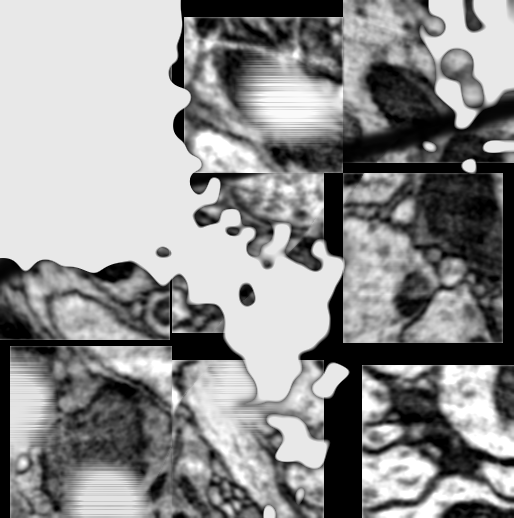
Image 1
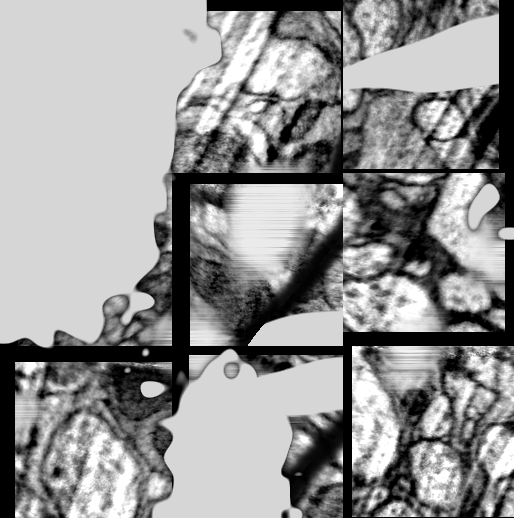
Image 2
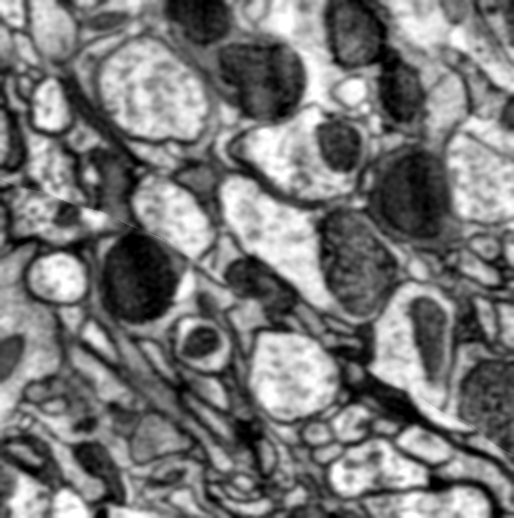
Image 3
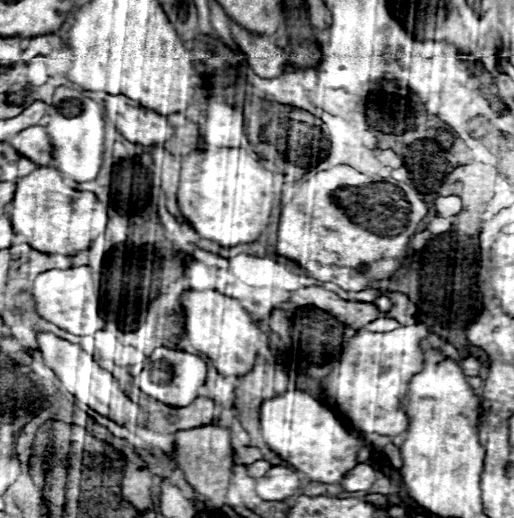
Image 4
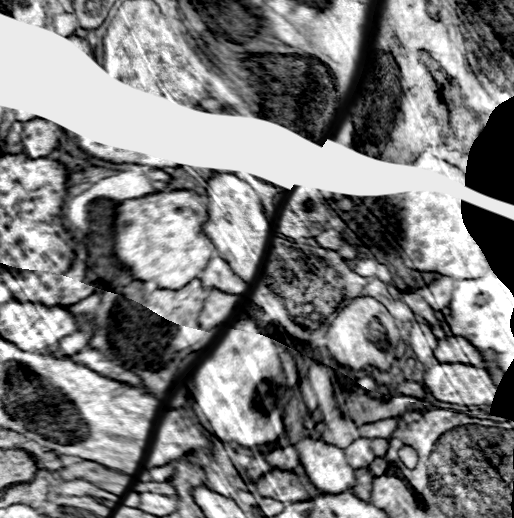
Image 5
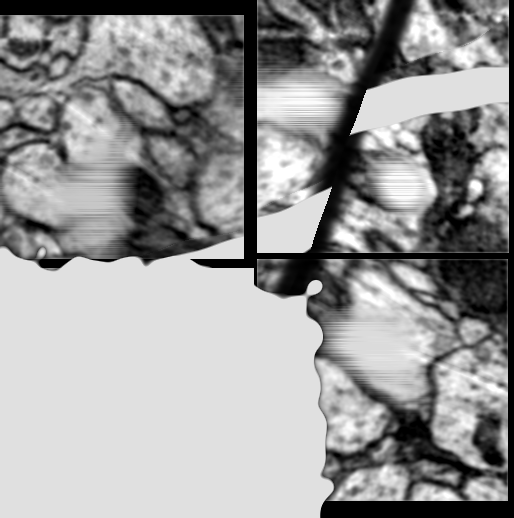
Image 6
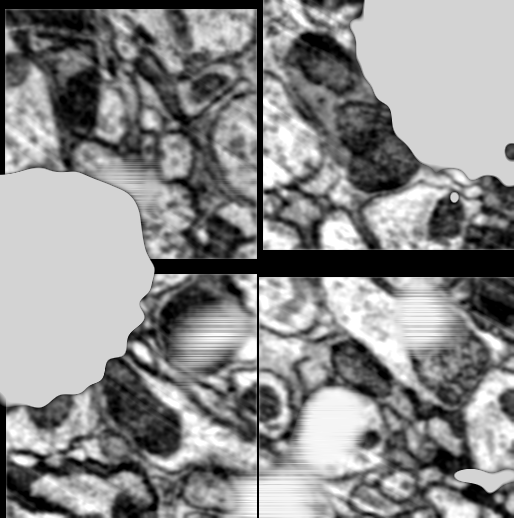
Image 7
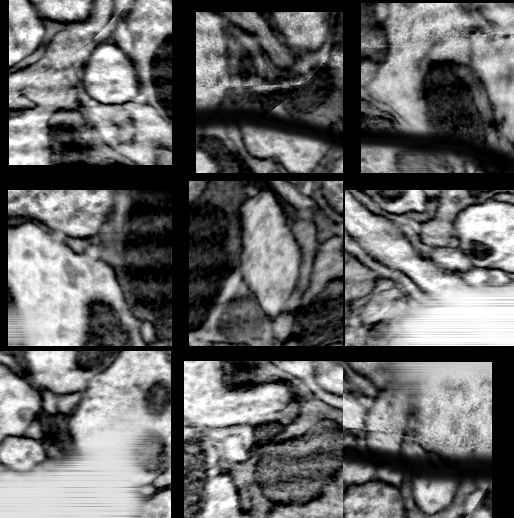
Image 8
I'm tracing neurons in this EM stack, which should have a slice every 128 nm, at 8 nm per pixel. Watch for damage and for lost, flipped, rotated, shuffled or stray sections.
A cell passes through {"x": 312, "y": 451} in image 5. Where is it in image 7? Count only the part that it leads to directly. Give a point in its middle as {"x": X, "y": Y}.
{"x": 454, "y": 506}

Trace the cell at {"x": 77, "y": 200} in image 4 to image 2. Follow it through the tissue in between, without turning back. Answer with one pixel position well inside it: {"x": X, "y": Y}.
{"x": 436, "y": 470}

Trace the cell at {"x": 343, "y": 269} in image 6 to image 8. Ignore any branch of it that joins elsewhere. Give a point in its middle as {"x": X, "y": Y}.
{"x": 329, "y": 263}

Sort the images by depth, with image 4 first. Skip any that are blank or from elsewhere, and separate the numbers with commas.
4, 6, 1, 8, 2, 3, 7, 5

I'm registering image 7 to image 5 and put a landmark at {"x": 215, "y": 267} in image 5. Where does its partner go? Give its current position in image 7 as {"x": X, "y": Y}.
{"x": 316, "y": 320}

